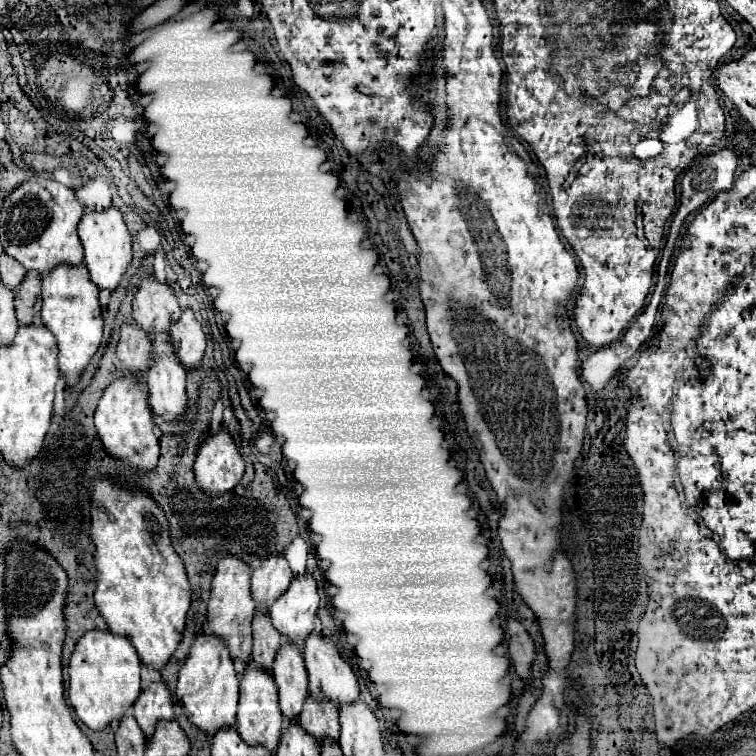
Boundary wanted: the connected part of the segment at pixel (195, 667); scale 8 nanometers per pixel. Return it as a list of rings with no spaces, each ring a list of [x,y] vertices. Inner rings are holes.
[[[195,635],[189,655],[179,669],[177,699],[183,707],[187,719],[203,729],[205,733],[215,733],[225,725],[235,725],[235,711],[239,699],[239,677],[227,653],[227,645],[215,635]]]

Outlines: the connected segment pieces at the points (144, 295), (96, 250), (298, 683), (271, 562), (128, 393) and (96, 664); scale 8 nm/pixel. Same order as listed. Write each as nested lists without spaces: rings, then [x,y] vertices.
[[[147,275],[133,297],[133,319],[149,335],[155,331],[169,331],[169,323],[181,315],[177,295],[169,283]]]
[[[115,205],[103,209],[103,211],[85,207],[85,213],[79,221],[77,231],[79,231],[79,239],[85,249],[85,265],[91,273],[91,281],[99,289],[109,289],[109,291],[117,289],[121,275],[125,273],[125,269],[131,263],[131,235],[127,231],[121,211]]]
[[[283,639],[283,645],[275,655],[273,677],[279,689],[281,713],[287,719],[297,719],[307,695],[307,669],[301,649],[297,645],[291,645],[291,641],[287,639]]]
[[[273,553],[267,557],[251,577],[251,595],[255,603],[265,603],[267,607],[285,593],[291,583],[291,567],[283,553]]]
[[[129,373],[121,379],[113,379],[105,387],[95,411],[95,427],[101,437],[101,443],[105,445],[111,457],[121,457],[133,467],[139,467],[143,471],[151,471],[157,465],[159,443],[153,431],[149,391],[143,375]]]
[[[91,629],[75,645],[69,659],[69,701],[75,707],[77,717],[95,731],[105,729],[113,721],[119,721],[133,701],[141,693],[139,679],[141,659],[125,635],[115,635],[109,629]]]

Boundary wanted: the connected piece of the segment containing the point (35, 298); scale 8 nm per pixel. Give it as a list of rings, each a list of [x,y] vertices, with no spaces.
[[[27,271],[27,277],[21,281],[15,293],[15,311],[21,325],[37,319],[41,311],[41,277],[39,273]]]

